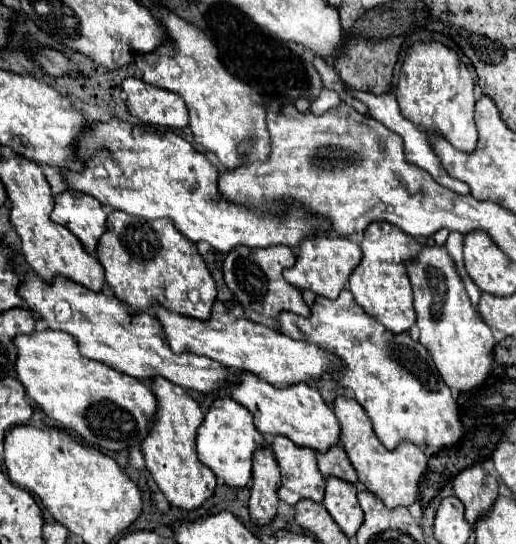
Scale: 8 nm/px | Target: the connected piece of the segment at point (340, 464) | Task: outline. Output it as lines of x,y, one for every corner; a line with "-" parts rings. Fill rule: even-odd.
341,445
331,447
327,453
317,453
317,463
319,463
319,471
325,477
337,477
337,479
349,481
353,485
359,483
357,473
355,473
355,469

